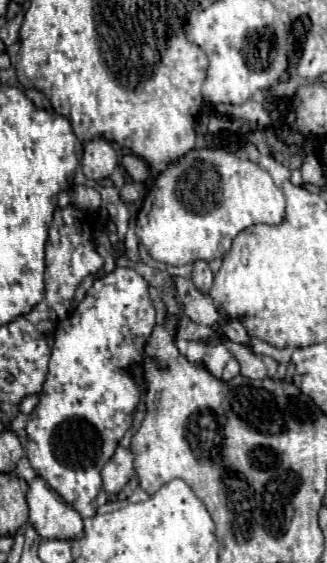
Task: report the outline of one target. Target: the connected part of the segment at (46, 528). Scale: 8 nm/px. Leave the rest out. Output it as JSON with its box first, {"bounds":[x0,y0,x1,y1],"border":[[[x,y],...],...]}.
{"bounds":[28,476,84,540],"border":[[[40,476],[30,482],[28,506],[30,522],[42,538],[76,540],[84,534],[80,514],[72,506],[66,506],[64,498],[60,498],[60,494]]]}

